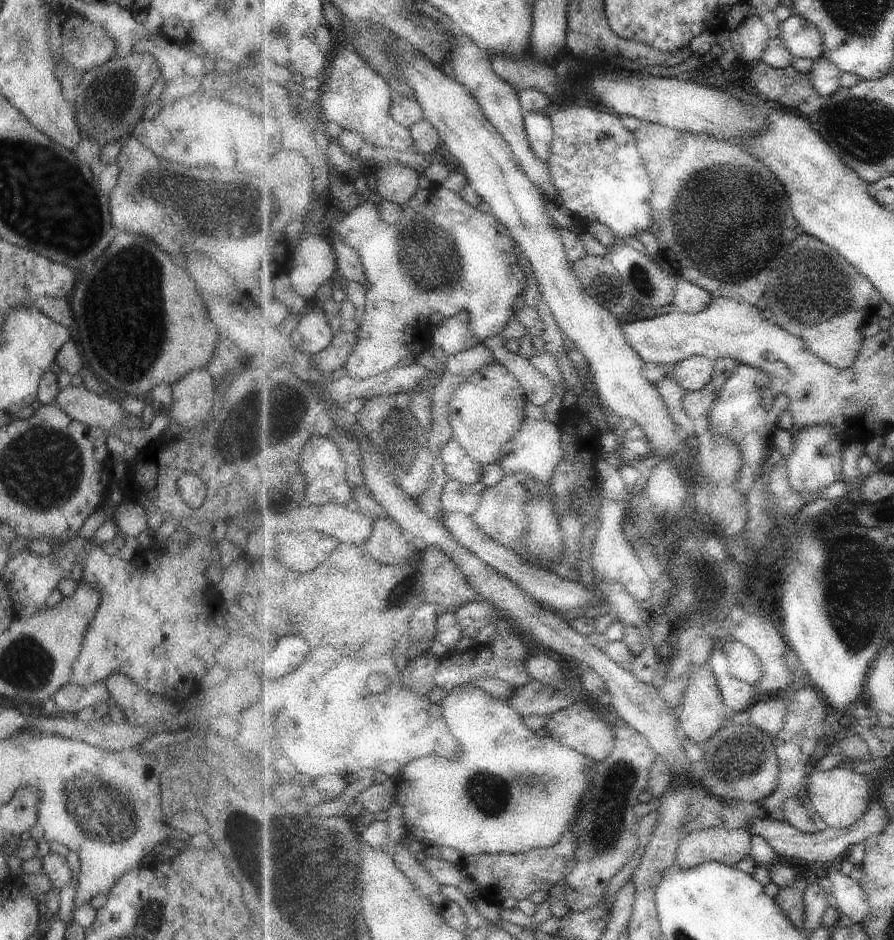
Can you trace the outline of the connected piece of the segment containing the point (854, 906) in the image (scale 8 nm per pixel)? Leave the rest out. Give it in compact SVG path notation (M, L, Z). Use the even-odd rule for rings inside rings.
M842 872L826 875L831 891L841 915L849 917L853 923L863 923L870 914L870 904L865 890L858 884L856 874L845 876Z

